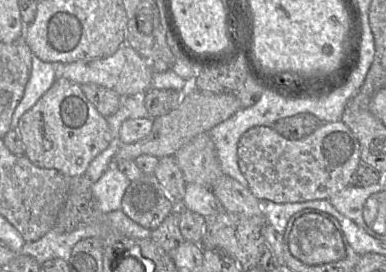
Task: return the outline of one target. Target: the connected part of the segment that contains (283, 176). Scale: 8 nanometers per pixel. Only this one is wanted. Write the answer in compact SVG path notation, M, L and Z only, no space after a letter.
M343 122L322 123L310 135L290 140L271 126L256 126L247 130L239 139L238 166L248 183L248 189L258 200L275 203L296 203L316 199L329 200L333 195L351 185L351 178L361 163L360 145L352 131Z

